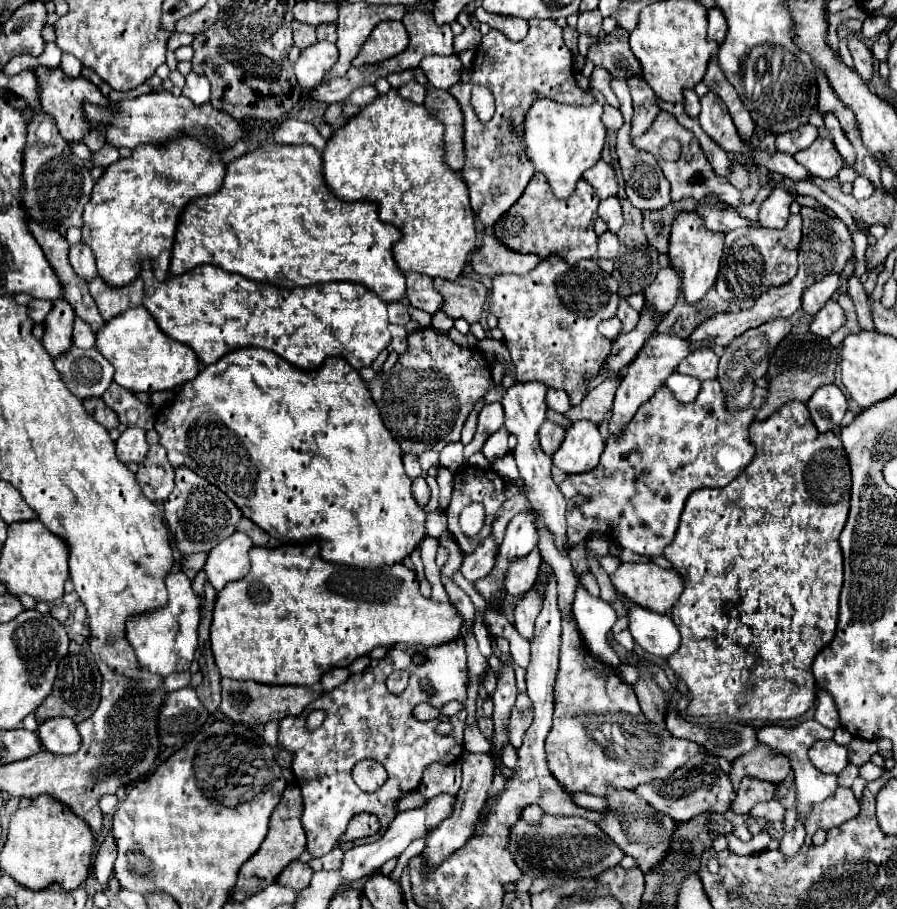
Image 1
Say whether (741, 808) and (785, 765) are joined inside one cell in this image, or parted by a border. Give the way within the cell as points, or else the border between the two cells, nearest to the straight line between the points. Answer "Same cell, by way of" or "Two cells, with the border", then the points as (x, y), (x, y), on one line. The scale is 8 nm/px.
Two cells, with the border (736, 789), (738, 789), (740, 781), (745, 776), (754, 776), (759, 780), (770, 780), (780, 783)

